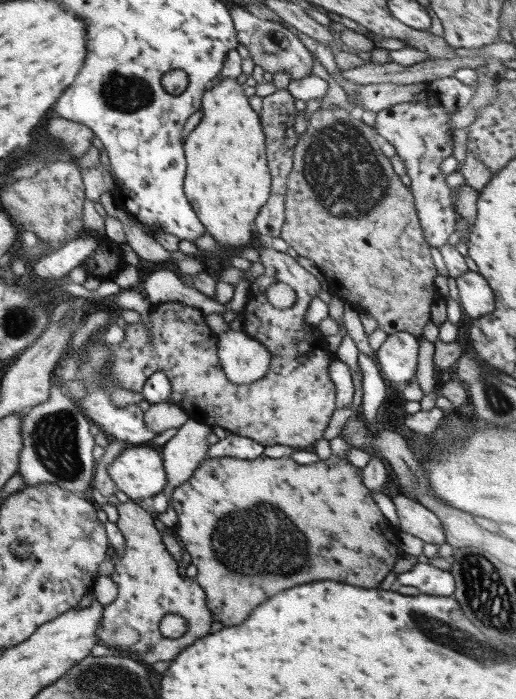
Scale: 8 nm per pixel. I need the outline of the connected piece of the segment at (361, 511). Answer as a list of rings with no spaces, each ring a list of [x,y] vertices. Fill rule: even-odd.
[[[262,454],[254,460],[240,460],[240,458],[234,457],[204,460],[189,480],[174,488],[172,506],[178,515],[175,532],[191,555],[191,563],[198,570],[196,581],[204,589],[206,606],[211,613],[212,622],[220,622],[224,626],[240,624],[246,618],[246,612],[250,612],[254,608],[254,606],[248,606],[248,604],[242,604],[242,602],[250,602],[248,596],[264,594],[266,598],[270,598],[276,592],[280,592],[280,590],[270,590],[270,588],[292,588],[296,584],[308,584],[308,582],[314,582],[314,580],[332,580],[367,589],[380,589],[382,580],[393,570],[394,564],[404,556],[404,552],[401,550],[401,540],[398,532],[378,508],[370,495],[370,490],[362,483],[361,476],[361,469],[347,460],[340,460],[336,455],[332,455],[325,460],[302,465],[292,459],[291,456],[276,457]]]

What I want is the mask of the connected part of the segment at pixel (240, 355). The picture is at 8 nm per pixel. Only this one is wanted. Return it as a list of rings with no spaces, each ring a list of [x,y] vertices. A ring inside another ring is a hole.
[[[231,328],[217,338],[220,366],[232,383],[252,383],[268,373],[272,358],[264,344]]]

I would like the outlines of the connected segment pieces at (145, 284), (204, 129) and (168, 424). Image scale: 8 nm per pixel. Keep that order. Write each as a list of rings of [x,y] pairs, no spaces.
[[[158,270],[142,276],[141,289],[154,303],[178,301],[199,308],[206,316],[210,313],[223,314],[226,304],[202,294],[194,287],[185,286],[181,276],[172,271]]]
[[[220,78],[216,86],[206,89],[200,109],[203,116],[184,144],[186,174],[183,189],[208,234],[224,250],[238,251],[240,246],[250,246],[254,242],[256,216],[266,204],[271,190],[265,135],[258,114],[250,106],[243,86],[236,79]]]
[[[166,401],[151,404],[148,410],[144,413],[144,422],[150,427],[150,430],[160,434],[164,430],[170,430],[170,428],[180,428],[184,423],[190,420],[188,414],[176,406],[176,404],[170,404]]]

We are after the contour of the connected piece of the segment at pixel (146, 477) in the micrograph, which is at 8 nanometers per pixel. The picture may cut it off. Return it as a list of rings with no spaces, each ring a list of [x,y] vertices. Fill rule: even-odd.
[[[152,444],[138,445],[134,448],[125,448],[120,455],[114,458],[112,465],[108,465],[109,478],[114,482],[118,492],[122,492],[134,503],[140,503],[146,498],[154,497],[165,490],[167,486],[164,458]]]

